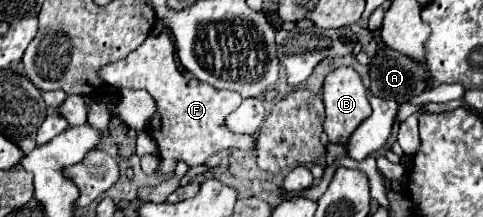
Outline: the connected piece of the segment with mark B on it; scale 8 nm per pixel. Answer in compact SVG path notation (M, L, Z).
M339 66L333 70L323 84L323 104L325 104L325 122L323 130L333 144L347 144L353 130L371 114L371 106L367 100L367 88L363 86L359 74L351 66Z

